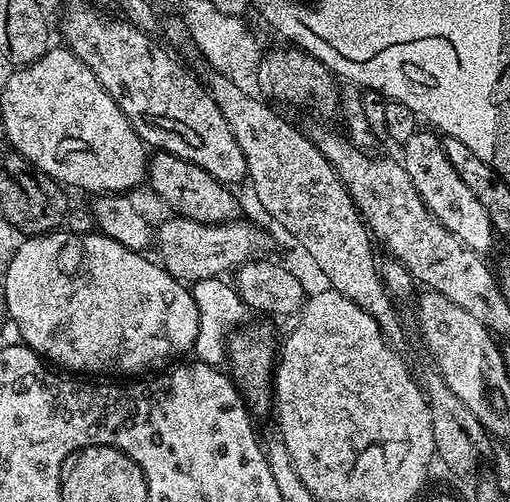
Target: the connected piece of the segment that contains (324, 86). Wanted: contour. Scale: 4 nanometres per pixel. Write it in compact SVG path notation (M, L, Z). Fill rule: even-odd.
M292 44L280 45L273 46L270 50L268 47L259 60L260 97L273 104L282 102L285 106L298 106L301 110L310 110L313 116L320 116L322 119L331 117L333 113L334 117L339 110L338 79L306 50L299 50ZM317 114L322 114L322 116Z

